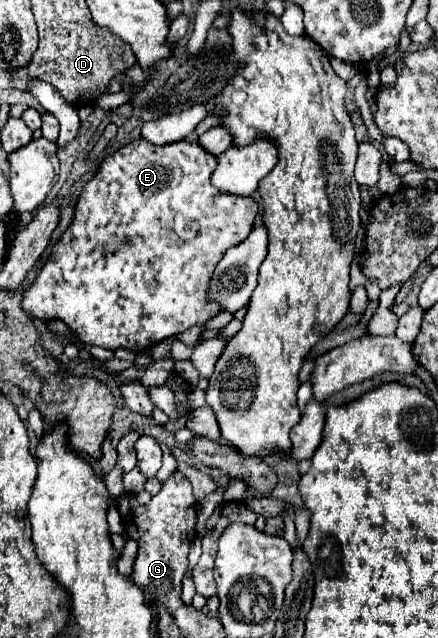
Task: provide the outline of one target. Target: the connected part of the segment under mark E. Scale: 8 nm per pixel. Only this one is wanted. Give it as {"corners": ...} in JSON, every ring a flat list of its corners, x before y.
{"corners":[[135,139,123,147,119,147,117,151,109,153,105,157,105,161,101,163,97,175,85,185,77,205,75,205,75,217,69,225,69,229,63,233,61,241,55,243,53,253,49,257,49,261,45,263,45,267,41,269,41,273,37,275,35,283,25,291,23,295,23,309,37,319,61,319,69,325,69,329,83,341,89,345,97,345,103,349,127,349,133,353,143,353,151,347,155,347,159,341,179,335,185,329,193,327,193,325,203,325,207,319,215,317,219,313,219,307,215,303,207,301,207,283,219,263,219,259,225,255,225,251,237,243,241,243,253,229,253,219,257,215,257,203,251,197,245,199,237,199,235,195,221,195,211,183,209,183,209,175,213,173,213,167,217,159,213,159,213,155,201,151,199,143,189,143,189,141,177,141,177,143,169,143,169,145,153,145,147,139]]}

